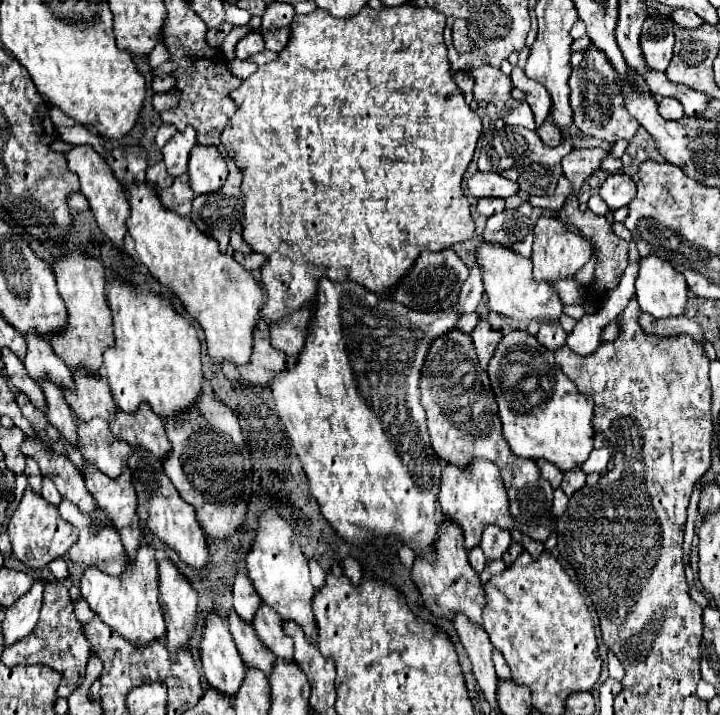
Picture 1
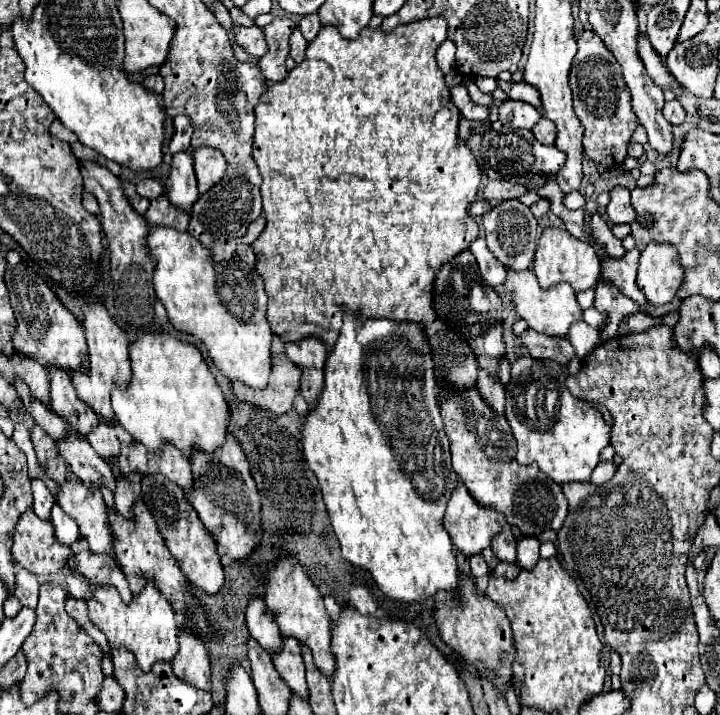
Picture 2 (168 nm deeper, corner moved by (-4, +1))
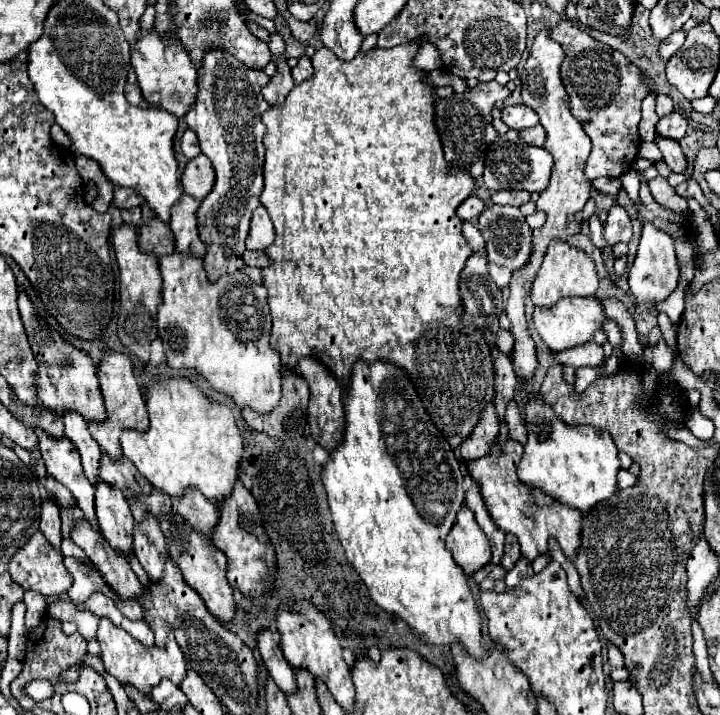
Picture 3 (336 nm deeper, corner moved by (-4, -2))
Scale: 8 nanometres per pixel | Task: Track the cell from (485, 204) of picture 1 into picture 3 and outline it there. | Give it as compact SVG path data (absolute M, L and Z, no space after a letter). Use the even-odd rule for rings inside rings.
M470 195L460 207L458 207L458 217L460 219L464 219L464 221L468 221L468 219L474 219L474 217L478 217L480 213L484 211L484 201L480 199L480 197L476 197L476 195Z

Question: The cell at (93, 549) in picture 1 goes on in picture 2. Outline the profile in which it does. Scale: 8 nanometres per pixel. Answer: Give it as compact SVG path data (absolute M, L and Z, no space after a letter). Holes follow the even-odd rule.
M78 540L72 544L72 558L70 558L70 568L74 568L78 574L82 574L90 584L100 584L100 586L114 586L124 604L132 602L132 592L128 588L124 572L116 566L116 562L108 556L94 556L88 552L88 544L84 540Z

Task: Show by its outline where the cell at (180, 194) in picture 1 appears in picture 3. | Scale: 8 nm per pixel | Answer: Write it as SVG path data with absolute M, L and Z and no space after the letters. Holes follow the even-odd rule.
M152 217L146 225L140 225L140 249L158 257L172 253L176 249L176 243L170 225L156 217Z

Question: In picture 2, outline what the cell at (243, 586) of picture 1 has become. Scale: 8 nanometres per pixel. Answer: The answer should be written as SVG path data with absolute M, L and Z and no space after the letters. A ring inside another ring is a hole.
M252 598L246 610L246 624L250 628L252 638L268 652L276 654L282 648L282 636L276 628L276 620L272 612L268 612L262 598Z

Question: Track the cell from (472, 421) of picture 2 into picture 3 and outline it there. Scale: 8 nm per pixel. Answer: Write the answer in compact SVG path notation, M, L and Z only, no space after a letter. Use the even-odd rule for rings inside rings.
M510 439L510 459L500 459L502 451L498 441L494 441L488 455L468 461L466 469L468 475L478 483L480 495L484 499L484 505L492 517L492 521L506 533L514 533L520 541L522 555L526 559L536 559L540 553L548 553L548 537L556 537L564 555L572 559L580 545L580 519L582 513L572 507L562 507L562 503L556 503L550 495L544 495L542 491L532 491L532 487L524 487L516 475L516 465L522 457L522 445L518 441Z

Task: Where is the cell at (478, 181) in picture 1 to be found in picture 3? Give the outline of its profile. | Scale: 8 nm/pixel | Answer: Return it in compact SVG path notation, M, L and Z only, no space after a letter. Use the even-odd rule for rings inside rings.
M496 191L496 193L492 193L492 203L500 203L500 205L520 207L528 201L530 201L528 191Z

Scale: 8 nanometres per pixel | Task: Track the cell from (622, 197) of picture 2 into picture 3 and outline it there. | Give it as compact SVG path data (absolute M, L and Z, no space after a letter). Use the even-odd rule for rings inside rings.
M618 203L608 211L608 219L606 219L606 225L604 225L604 237L606 237L610 247L620 243L620 241L628 243L632 239L630 217L628 217L626 209Z

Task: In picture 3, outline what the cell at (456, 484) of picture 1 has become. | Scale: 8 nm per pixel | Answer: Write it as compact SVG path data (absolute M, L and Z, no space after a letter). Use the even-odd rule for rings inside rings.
M466 503L456 515L456 521L446 537L446 547L452 551L454 561L464 569L466 575L472 575L492 559L488 537L476 523Z

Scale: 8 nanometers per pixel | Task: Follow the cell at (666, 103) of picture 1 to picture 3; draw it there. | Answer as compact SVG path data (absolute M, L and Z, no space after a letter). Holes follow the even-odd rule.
M672 111L668 115L664 115L658 123L656 123L656 133L660 133L662 137L670 137L670 139L682 139L686 133L686 119Z

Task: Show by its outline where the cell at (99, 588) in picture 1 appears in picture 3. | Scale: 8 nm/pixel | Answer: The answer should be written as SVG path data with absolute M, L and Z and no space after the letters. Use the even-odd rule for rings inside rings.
M100 619L98 631L96 631L96 641L100 643L100 653L102 653L102 663L106 671L116 677L120 683L130 683L144 695L150 693L154 685L158 685L162 679L170 679L174 685L180 685L184 675L186 675L186 665L184 665L184 655L180 651L180 645L176 639L172 639L172 631L168 635L168 641L164 647L152 645L144 647L136 643L122 627L116 627L114 623L108 623L108 619Z

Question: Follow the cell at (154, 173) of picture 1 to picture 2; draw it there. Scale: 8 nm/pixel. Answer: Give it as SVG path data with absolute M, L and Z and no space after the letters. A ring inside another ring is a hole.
M146 178L146 180L142 180L142 182L136 184L138 196L148 198L148 200L154 200L154 198L162 196L162 190L164 190L162 182L160 180L154 180L154 178Z

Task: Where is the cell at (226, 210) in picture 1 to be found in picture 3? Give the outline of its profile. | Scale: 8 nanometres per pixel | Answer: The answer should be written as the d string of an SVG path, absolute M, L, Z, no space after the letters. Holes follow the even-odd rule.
M220 47L204 51L202 67L198 67L198 93L196 103L184 115L188 127L198 135L202 153L212 161L216 169L216 183L208 197L198 209L198 231L206 245L204 269L210 281L220 279L226 273L238 271L244 261L246 235L250 227L252 211L260 205L262 193L262 165L264 145L262 135L266 133L260 115L268 109L260 89L268 83L264 71L250 71L244 63L238 63L234 55Z

